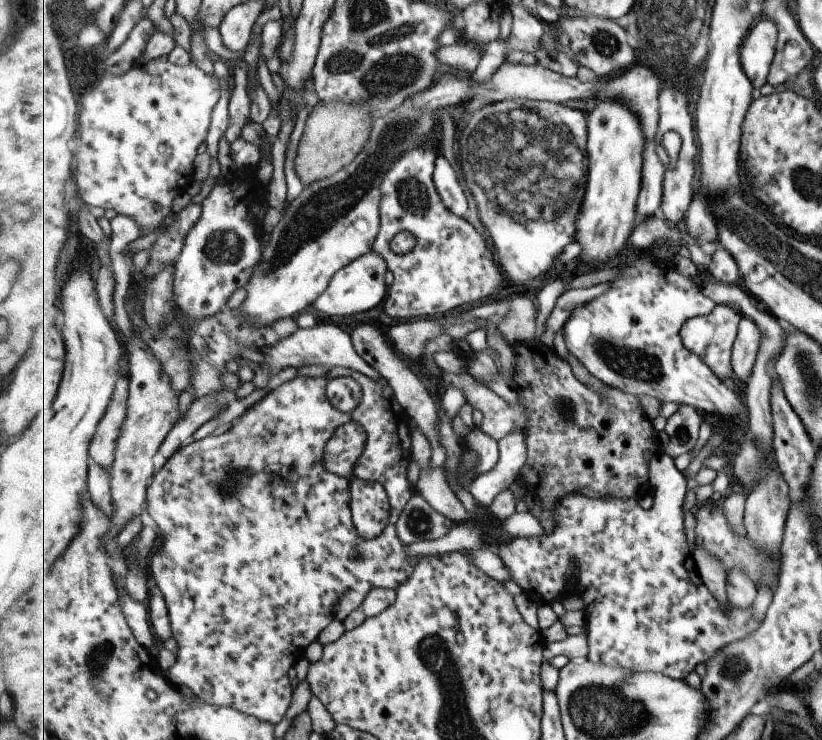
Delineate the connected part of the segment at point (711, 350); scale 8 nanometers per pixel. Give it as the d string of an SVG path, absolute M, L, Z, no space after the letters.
M719 304L711 314L689 319L680 332L684 345L690 352L697 353L697 356L700 356L701 360L704 360L721 380L735 378L732 350L737 340L742 318L743 313L736 306Z

